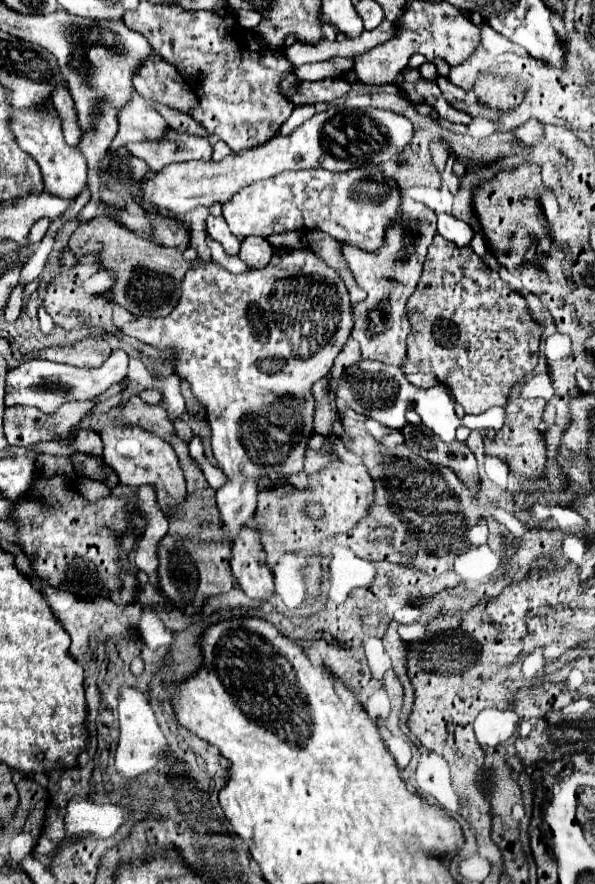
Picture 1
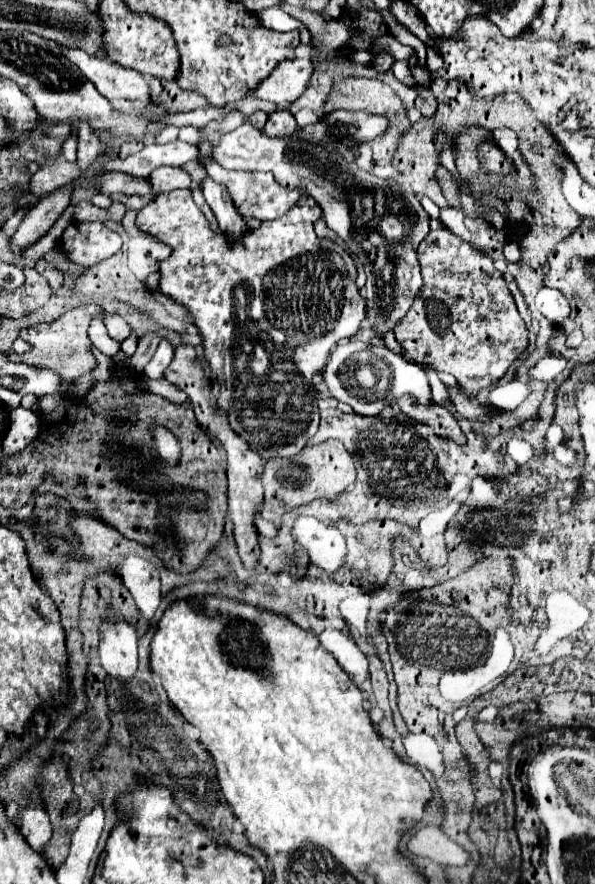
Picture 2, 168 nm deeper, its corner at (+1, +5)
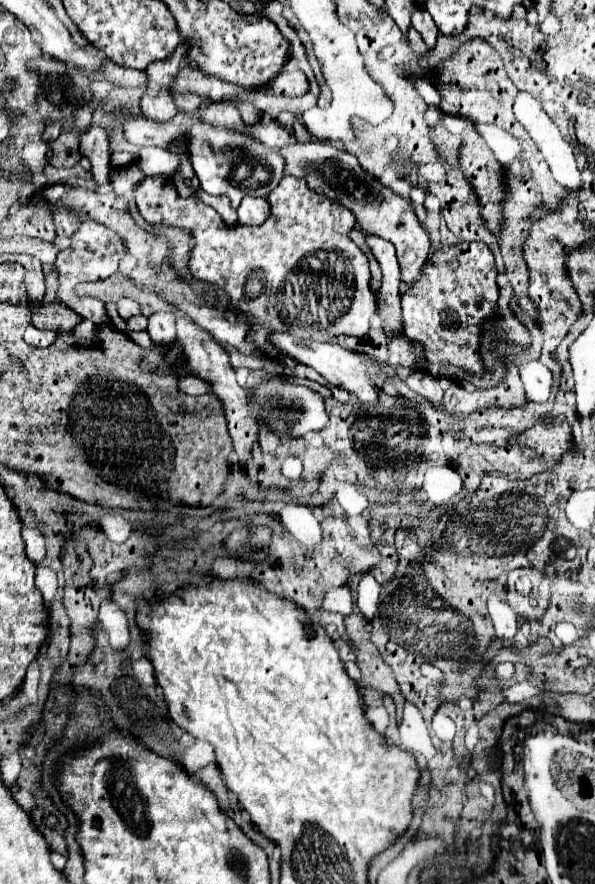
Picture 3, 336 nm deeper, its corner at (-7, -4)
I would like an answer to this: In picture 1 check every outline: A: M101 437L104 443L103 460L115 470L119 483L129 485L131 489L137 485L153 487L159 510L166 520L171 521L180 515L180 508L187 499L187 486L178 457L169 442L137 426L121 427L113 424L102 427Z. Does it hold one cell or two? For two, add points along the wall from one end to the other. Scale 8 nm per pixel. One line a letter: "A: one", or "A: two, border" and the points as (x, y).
A: one

